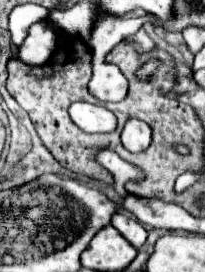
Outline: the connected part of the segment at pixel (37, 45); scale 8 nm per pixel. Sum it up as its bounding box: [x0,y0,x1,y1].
[20,22,56,66]

